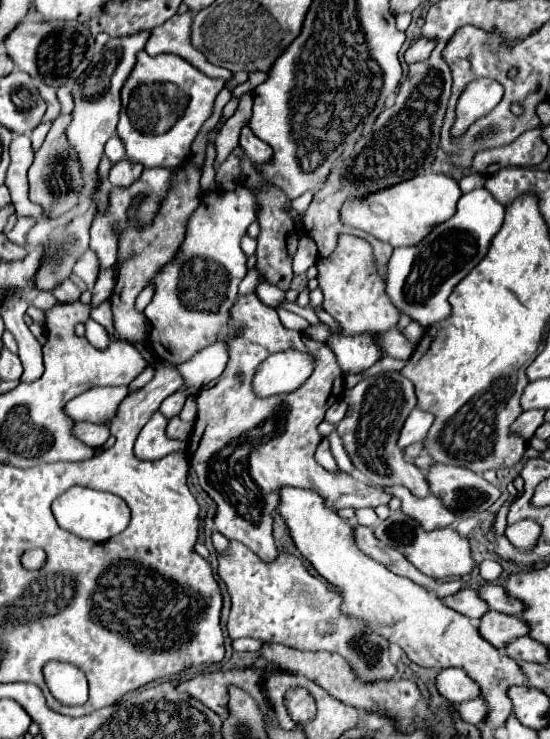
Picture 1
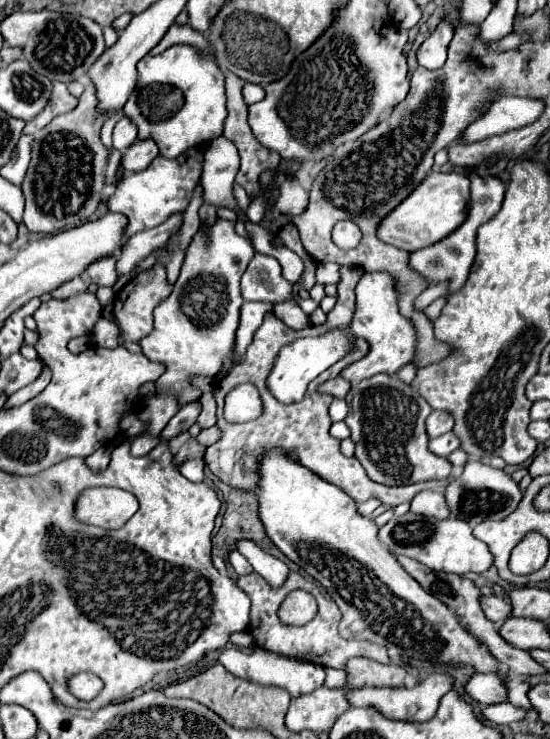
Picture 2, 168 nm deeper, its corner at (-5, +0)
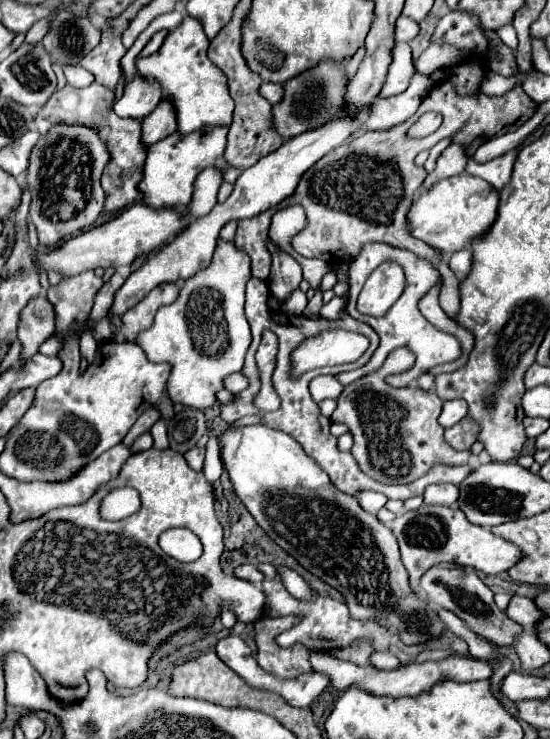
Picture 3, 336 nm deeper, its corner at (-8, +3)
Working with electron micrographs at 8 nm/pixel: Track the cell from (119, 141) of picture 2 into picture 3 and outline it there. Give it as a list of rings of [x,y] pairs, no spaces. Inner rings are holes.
[[[138,72],[136,76],[124,86],[122,96],[114,102],[114,112],[120,118],[144,118],[148,116],[160,102],[162,90],[156,80],[146,80]]]

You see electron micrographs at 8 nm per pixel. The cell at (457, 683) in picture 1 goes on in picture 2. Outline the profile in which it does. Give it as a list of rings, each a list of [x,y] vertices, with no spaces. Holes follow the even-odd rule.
[[[473,673],[465,685],[465,693],[479,701],[481,705],[491,705],[491,703],[503,703],[507,701],[507,689],[503,681],[497,675],[481,675]]]

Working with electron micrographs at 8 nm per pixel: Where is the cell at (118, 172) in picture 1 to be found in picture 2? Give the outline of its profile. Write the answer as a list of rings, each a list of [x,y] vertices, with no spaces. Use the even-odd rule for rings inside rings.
[[[135,141],[129,151],[123,153],[121,159],[121,167],[125,169],[125,173],[137,173],[137,171],[145,171],[149,167],[149,163],[157,157],[157,145],[153,145],[153,141]]]

